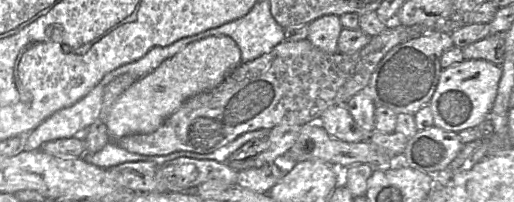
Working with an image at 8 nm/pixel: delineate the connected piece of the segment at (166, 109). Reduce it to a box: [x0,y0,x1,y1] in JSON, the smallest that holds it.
[106,36,241,142]

